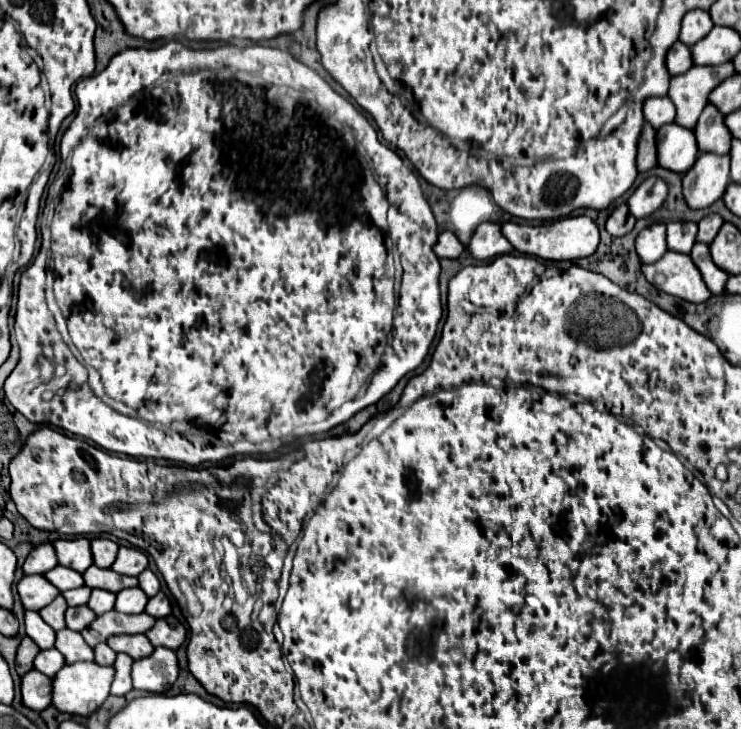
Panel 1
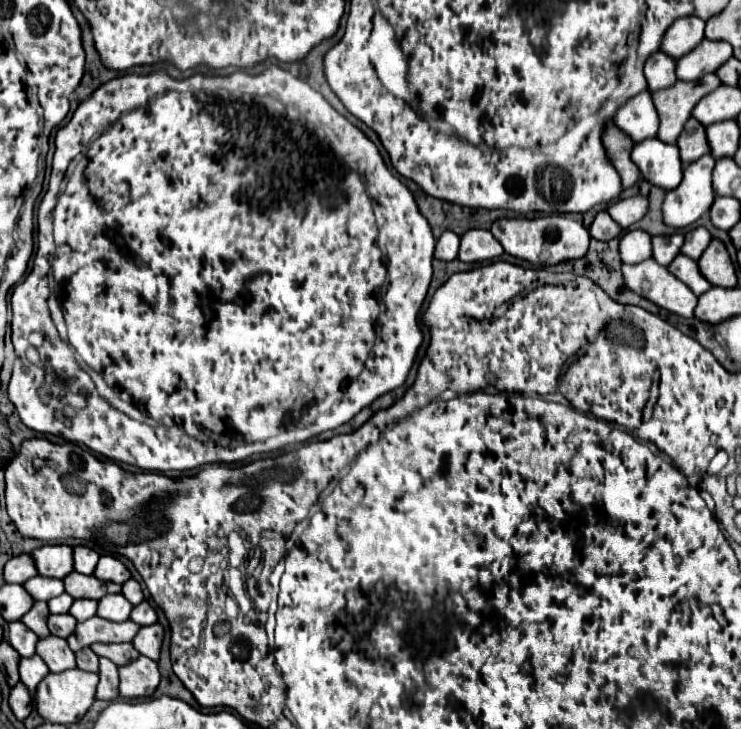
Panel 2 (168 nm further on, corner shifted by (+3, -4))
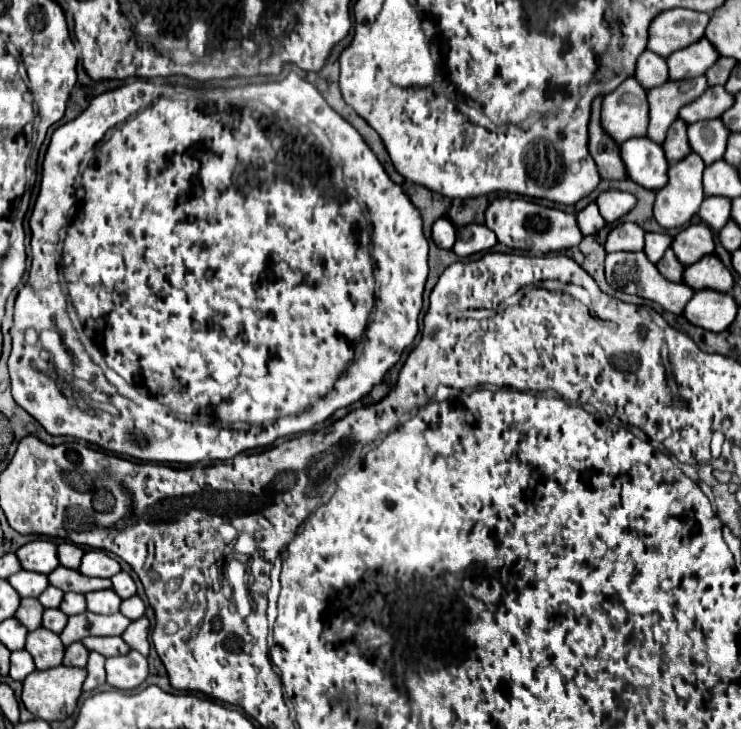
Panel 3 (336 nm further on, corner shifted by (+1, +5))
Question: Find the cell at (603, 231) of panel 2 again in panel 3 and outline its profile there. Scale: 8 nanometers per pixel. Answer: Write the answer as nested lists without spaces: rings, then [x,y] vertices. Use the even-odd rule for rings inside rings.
[[[588,204],[580,214],[578,214],[578,226],[582,230],[584,236],[588,234],[596,234],[598,230],[602,230],[606,226],[606,220],[600,216],[600,210],[596,208],[596,204]]]

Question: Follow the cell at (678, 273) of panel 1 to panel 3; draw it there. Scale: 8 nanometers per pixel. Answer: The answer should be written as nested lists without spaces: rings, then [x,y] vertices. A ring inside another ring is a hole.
[[[612,252],[612,254],[608,254],[606,256],[606,280],[614,288],[618,288],[618,290],[626,288],[626,292],[634,292],[646,300],[652,300],[672,314],[682,314],[684,306],[694,296],[694,290],[688,284],[668,282],[664,276],[660,276],[660,270],[656,268],[656,264],[652,264],[648,260],[648,256],[644,256],[644,252]]]

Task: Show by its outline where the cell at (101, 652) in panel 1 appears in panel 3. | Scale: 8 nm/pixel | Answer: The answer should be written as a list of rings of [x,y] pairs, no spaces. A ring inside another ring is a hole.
[[[82,642],[70,644],[70,646],[66,648],[66,656],[64,656],[64,662],[62,662],[62,664],[84,668],[84,664],[88,664],[88,648],[84,648]]]

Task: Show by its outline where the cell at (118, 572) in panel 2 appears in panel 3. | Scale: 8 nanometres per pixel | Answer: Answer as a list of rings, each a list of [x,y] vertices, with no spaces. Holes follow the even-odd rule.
[[[88,550],[82,558],[82,564],[78,568],[86,576],[100,576],[100,578],[112,578],[120,572],[120,564],[108,556],[104,550]]]

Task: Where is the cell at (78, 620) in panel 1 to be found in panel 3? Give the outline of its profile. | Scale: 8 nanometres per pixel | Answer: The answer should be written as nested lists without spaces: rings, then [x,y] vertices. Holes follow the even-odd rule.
[[[52,608],[52,610],[44,612],[42,626],[48,628],[48,630],[52,630],[52,632],[56,632],[56,634],[60,634],[64,630],[66,620],[68,620],[68,616],[64,612],[60,612],[60,608]]]

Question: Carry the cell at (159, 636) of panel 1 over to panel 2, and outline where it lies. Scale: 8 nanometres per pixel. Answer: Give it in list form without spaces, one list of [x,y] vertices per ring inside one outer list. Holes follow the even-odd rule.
[[[154,623],[154,625],[148,625],[148,627],[140,627],[140,631],[136,633],[132,645],[134,645],[134,649],[136,649],[140,655],[158,661],[162,637],[164,637],[162,625],[160,625],[160,623]]]

